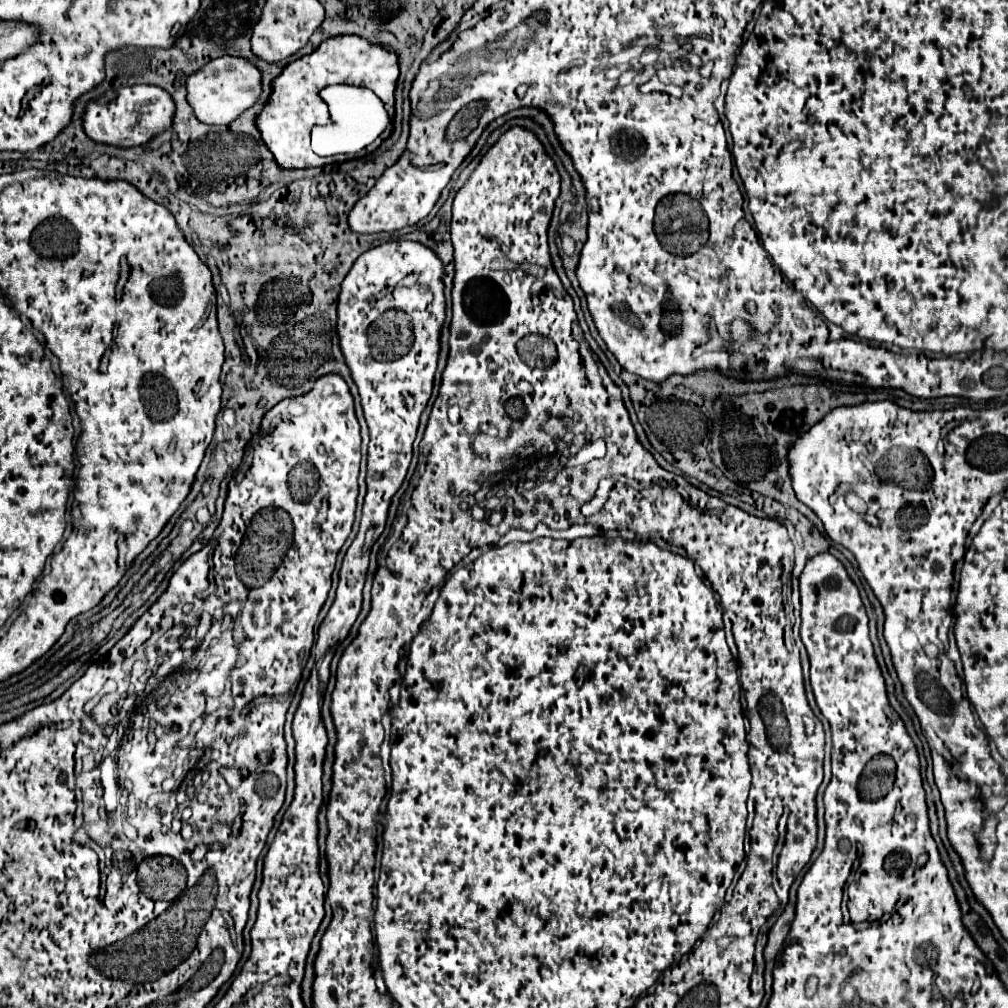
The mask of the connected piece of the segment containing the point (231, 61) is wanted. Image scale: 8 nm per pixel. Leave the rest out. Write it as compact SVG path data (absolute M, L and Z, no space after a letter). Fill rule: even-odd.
M218 57L210 61L208 67L196 71L190 81L186 81L186 89L186 99L202 123L228 125L246 109L250 109L262 95L262 73L244 57Z

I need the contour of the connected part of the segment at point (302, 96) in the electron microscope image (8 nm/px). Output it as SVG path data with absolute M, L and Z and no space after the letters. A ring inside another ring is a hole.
M340 35L322 41L310 55L304 55L284 67L280 77L272 81L272 97L258 115L258 129L276 163L284 169L306 169L338 163L338 159L318 157L310 147L310 131L314 125L330 123L328 107L320 99L322 87L330 83L354 83L370 87L386 105L394 105L394 91L400 77L398 55L382 45L374 45L358 35Z

